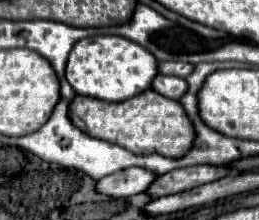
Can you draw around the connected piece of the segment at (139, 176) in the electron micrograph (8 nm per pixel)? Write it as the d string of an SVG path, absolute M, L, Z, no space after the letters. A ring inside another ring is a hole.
M131 167L131 169L123 169L119 173L99 179L95 189L109 197L131 197L137 193L143 193L143 189L147 189L153 179L155 179L153 173Z

